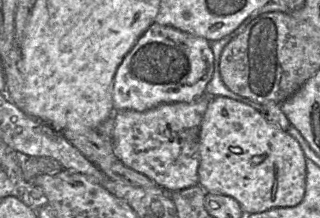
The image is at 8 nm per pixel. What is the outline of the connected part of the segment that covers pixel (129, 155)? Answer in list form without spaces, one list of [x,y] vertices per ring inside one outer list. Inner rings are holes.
[[[205,95],[191,103],[165,103],[143,112],[115,111],[112,141],[116,156],[168,193],[198,185],[200,131],[208,104],[209,96]]]

